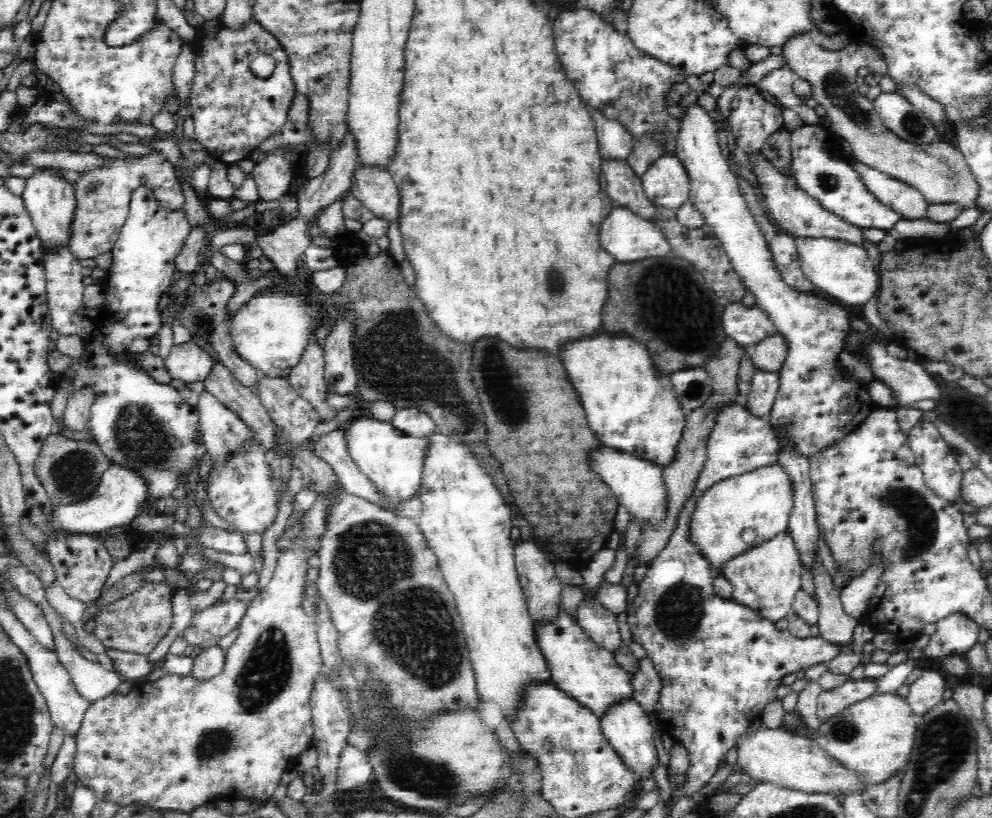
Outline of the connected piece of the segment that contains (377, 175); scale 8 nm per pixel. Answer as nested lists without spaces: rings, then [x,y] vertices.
[[[357,165],[352,175],[352,194],[374,217],[388,224],[397,222],[400,216],[400,195],[395,180],[388,170],[380,167]]]

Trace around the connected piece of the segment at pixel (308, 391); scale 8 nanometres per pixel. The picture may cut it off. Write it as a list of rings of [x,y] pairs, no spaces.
[[[312,326],[308,344],[306,344],[298,364],[291,368],[287,379],[298,395],[315,408],[321,422],[328,422],[328,420],[332,420],[332,416],[336,414],[337,410],[332,409],[325,402],[327,386],[324,381],[324,367],[323,347],[317,341],[316,326]]]

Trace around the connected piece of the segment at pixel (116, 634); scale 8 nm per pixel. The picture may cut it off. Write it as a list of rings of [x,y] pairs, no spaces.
[[[146,582],[139,590],[106,606],[95,616],[94,637],[105,648],[147,656],[168,634],[173,621],[172,588],[168,584]]]

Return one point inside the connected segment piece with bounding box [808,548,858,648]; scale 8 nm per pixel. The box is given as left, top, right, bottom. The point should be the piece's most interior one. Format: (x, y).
(835, 624)

